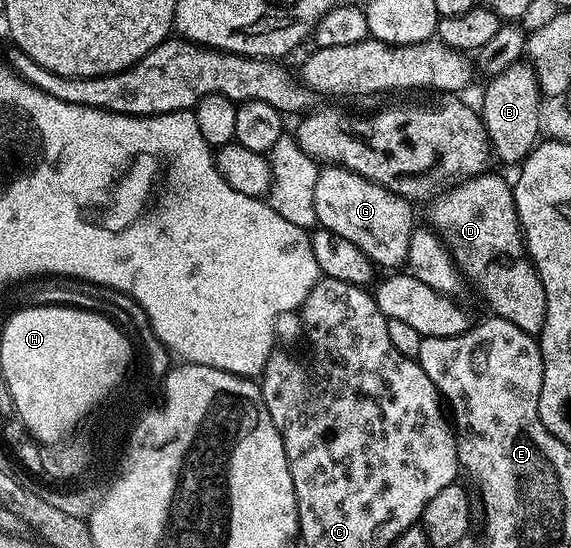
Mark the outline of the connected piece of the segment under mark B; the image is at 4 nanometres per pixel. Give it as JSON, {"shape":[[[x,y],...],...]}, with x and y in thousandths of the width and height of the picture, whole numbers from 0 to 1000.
{"shape":[[[912,111],[879,126],[879,133],[853,146],[844,215],[867,285],[883,297],[909,301],[939,266],[946,246],[946,181],[949,168],[939,128],[930,115]]]}

